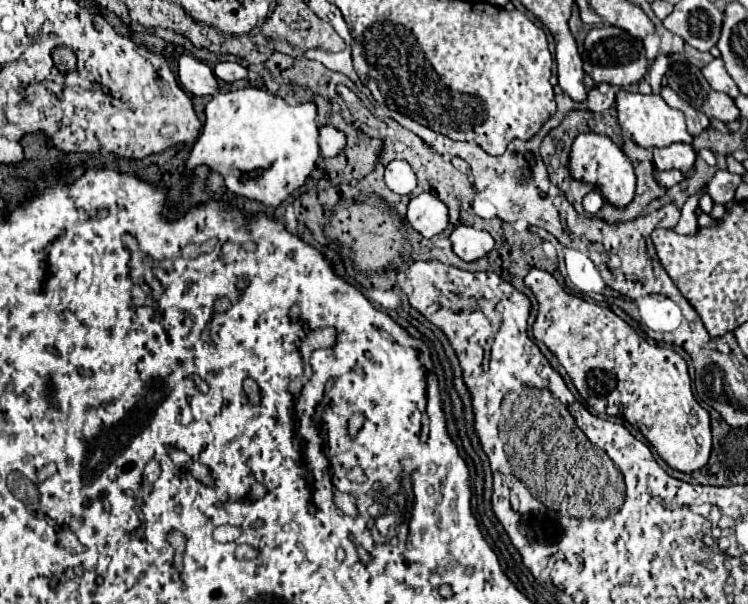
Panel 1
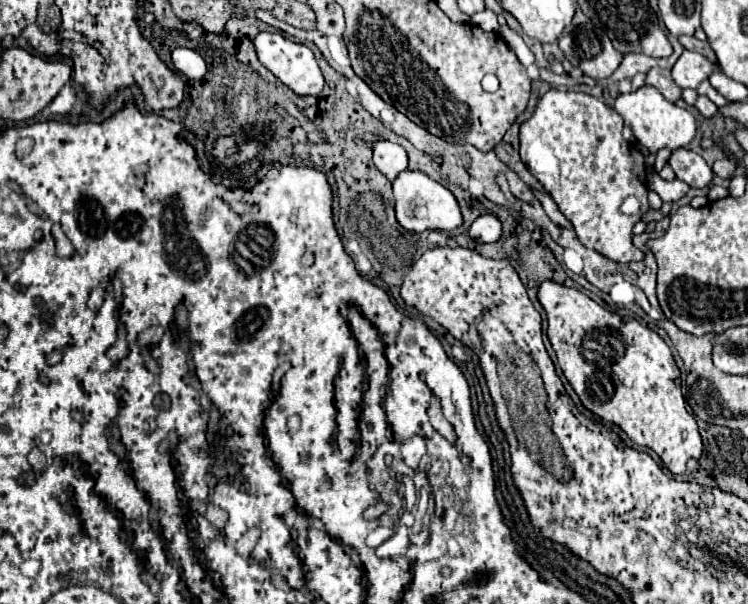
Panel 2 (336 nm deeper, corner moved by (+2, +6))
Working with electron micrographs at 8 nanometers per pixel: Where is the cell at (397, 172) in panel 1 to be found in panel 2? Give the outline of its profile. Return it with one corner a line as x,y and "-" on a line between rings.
382,139
382,141
376,141
376,143
372,145
372,149
374,149
374,157
372,157
374,165
376,165
390,181
392,181
400,171
404,171
404,169
408,167
406,151
404,151
400,145

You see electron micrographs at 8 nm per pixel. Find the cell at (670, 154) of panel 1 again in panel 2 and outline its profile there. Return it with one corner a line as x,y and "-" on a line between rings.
676,149
670,157
670,165
680,181
686,181
690,187
708,187
714,179
714,171
708,163
690,149

